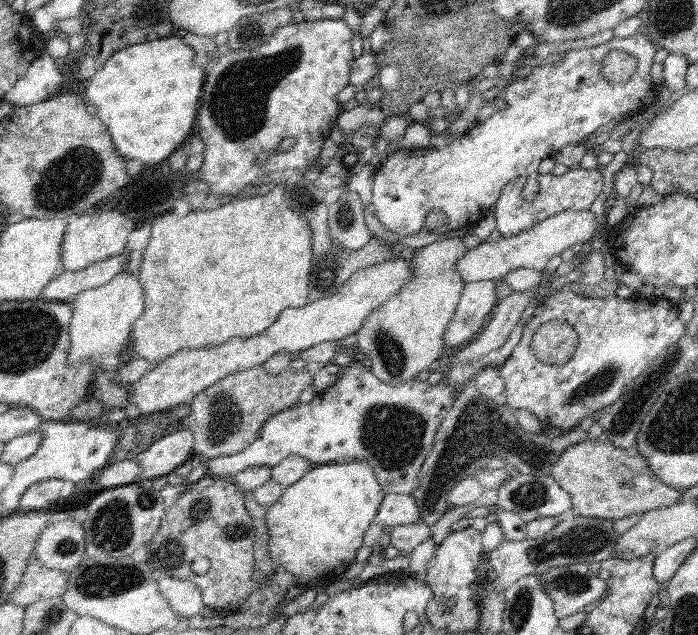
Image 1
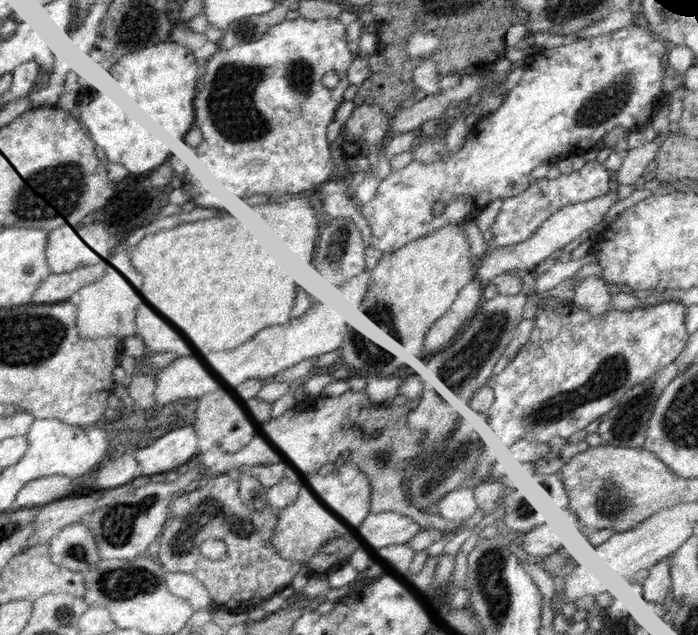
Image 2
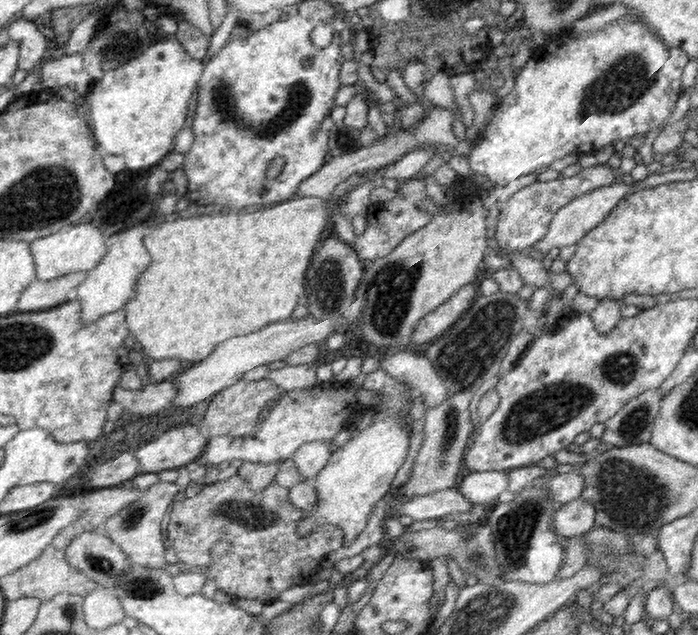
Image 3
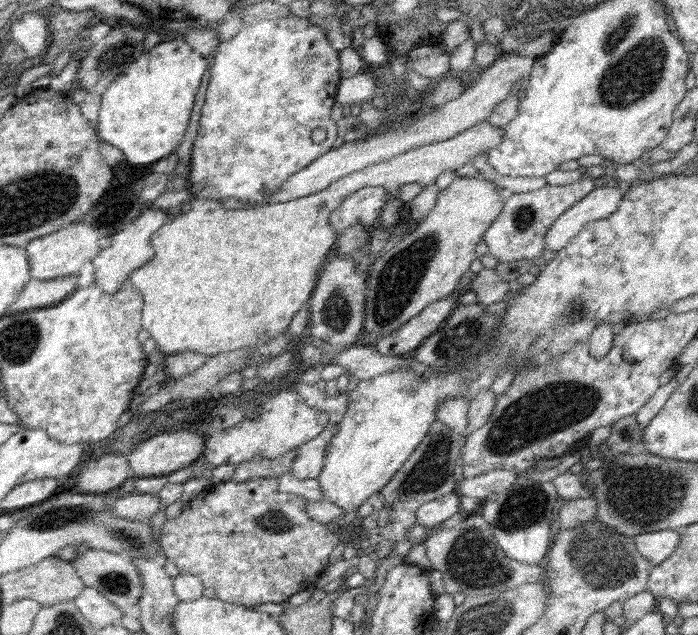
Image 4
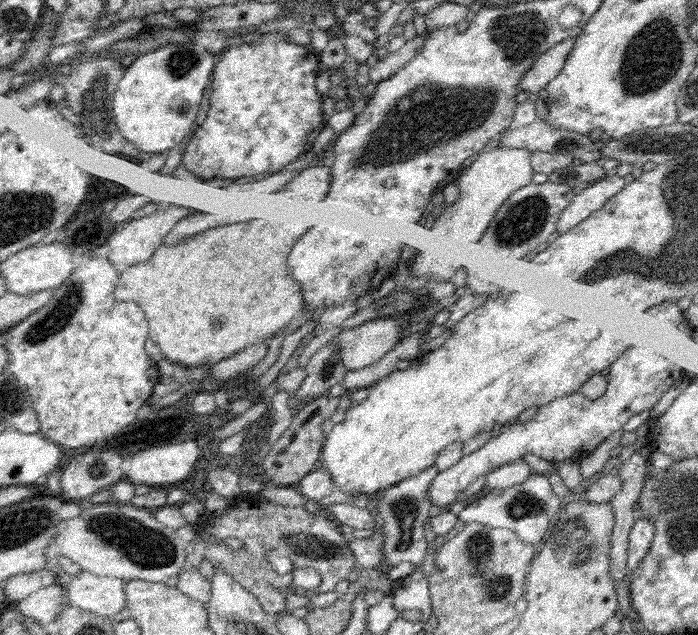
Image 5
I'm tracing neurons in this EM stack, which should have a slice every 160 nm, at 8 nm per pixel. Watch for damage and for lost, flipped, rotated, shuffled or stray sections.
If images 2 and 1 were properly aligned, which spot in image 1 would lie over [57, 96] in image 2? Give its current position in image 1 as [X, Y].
[69, 84]

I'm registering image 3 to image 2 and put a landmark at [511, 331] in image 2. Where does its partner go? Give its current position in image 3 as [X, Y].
[519, 324]

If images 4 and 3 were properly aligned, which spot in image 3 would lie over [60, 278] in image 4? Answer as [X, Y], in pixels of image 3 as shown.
[54, 283]

